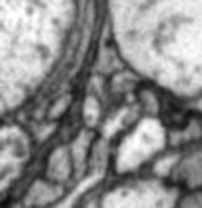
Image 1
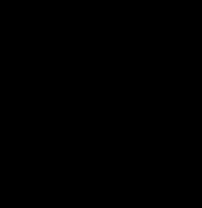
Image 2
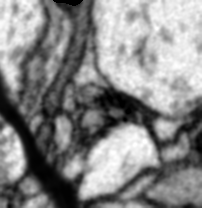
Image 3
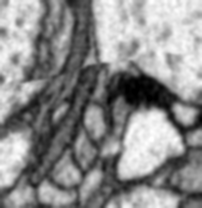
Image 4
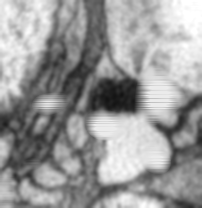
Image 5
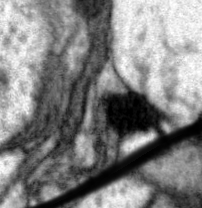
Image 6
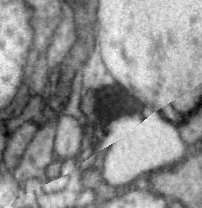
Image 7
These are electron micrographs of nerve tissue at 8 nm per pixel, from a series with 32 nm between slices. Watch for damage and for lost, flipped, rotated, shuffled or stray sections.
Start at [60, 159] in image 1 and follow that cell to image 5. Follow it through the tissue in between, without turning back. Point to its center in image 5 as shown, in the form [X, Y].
[46, 176]

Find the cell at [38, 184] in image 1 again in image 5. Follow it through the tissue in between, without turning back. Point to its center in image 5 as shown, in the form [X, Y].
[40, 198]

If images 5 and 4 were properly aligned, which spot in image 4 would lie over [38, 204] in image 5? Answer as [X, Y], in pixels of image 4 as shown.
[55, 207]

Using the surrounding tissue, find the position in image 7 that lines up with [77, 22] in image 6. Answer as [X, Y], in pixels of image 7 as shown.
[63, 12]

